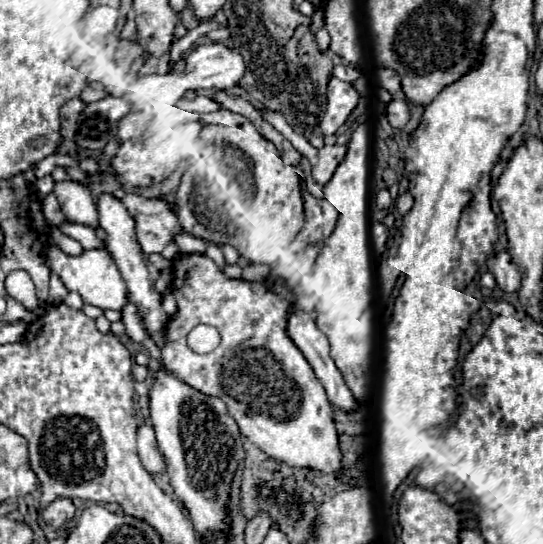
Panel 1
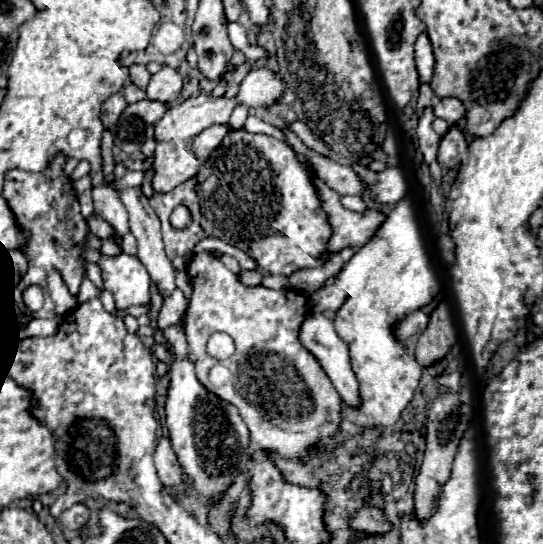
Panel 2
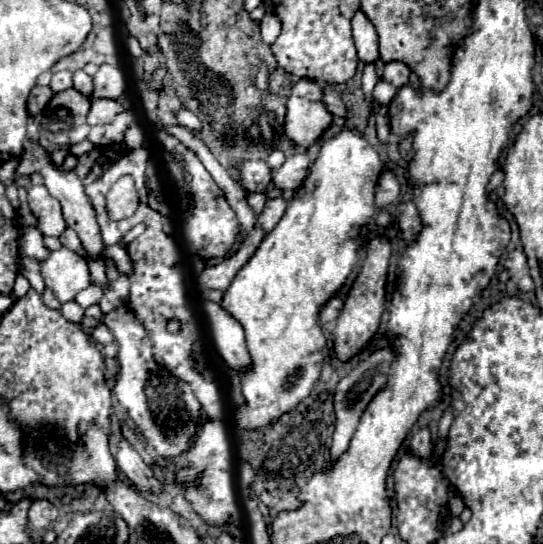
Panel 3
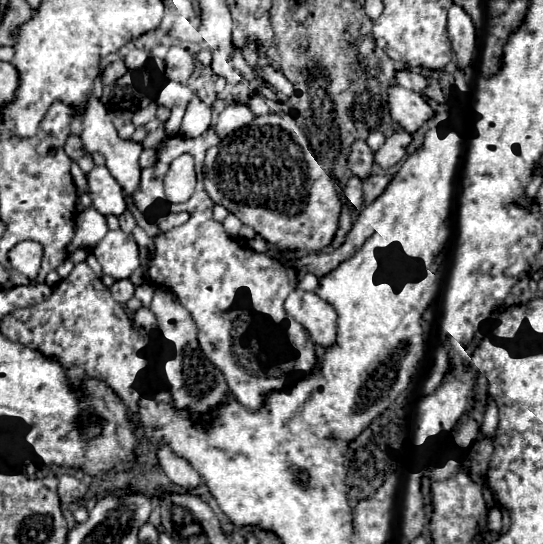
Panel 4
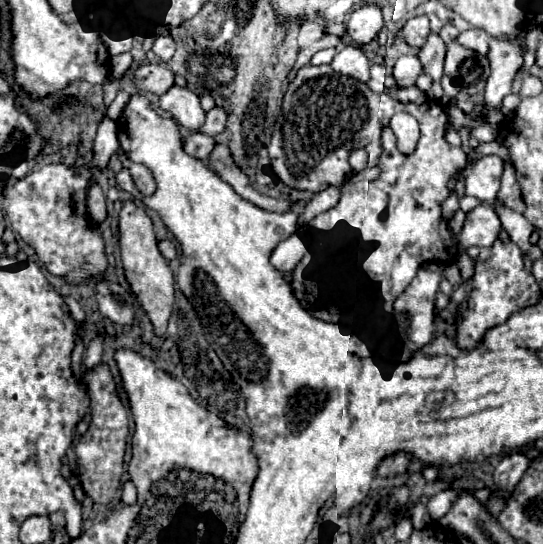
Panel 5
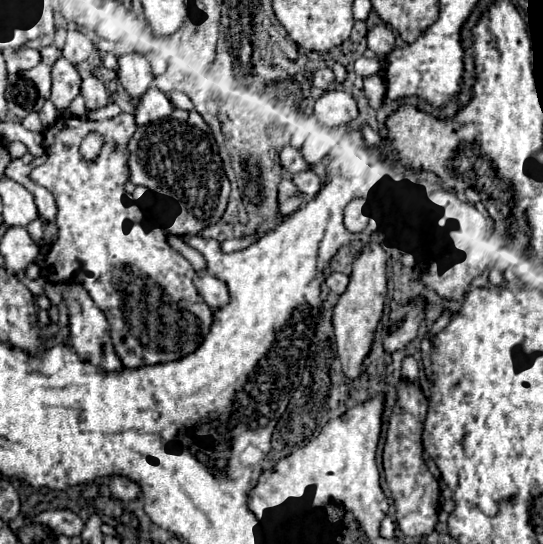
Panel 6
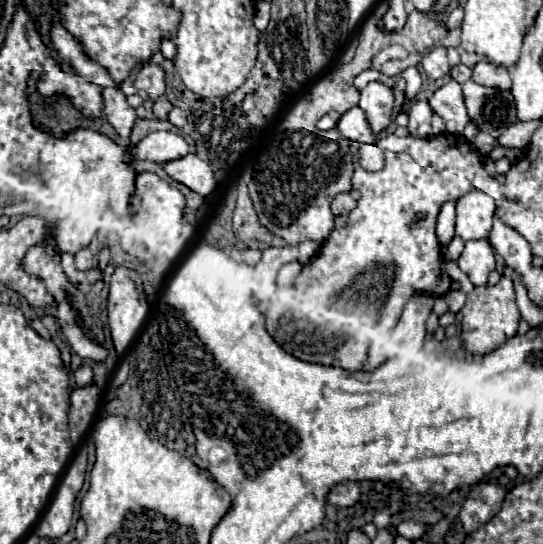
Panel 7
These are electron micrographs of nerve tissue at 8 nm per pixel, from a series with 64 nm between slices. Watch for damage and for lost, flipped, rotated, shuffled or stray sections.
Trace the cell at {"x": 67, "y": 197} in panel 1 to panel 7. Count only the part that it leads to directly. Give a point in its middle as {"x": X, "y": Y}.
{"x": 474, "y": 212}

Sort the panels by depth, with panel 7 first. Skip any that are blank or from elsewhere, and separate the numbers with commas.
7, 6, 5, 4, 3, 2, 1

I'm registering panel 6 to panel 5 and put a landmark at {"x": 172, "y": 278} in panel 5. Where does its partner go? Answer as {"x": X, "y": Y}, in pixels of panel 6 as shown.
{"x": 334, "y": 314}

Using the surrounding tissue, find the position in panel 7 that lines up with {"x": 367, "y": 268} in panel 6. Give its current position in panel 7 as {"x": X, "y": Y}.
{"x": 129, "y": 288}

